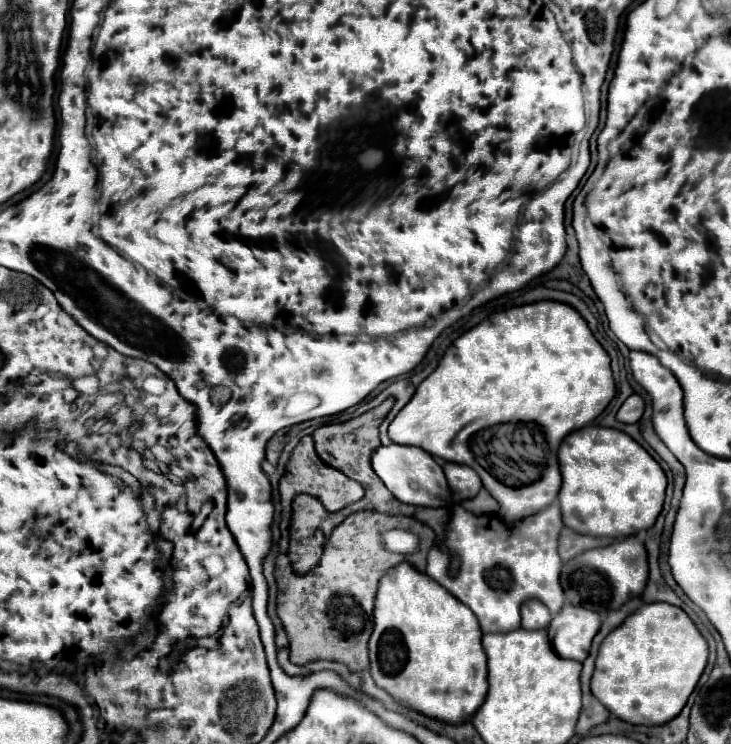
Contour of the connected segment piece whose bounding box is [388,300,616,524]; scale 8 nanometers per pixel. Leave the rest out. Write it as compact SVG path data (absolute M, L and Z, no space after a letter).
M540 300L540 302L534 302L534 304L524 304L524 306L516 306L516 308L498 312L498 314L490 316L488 320L480 322L470 332L462 334L446 350L446 354L440 360L438 368L416 388L416 394L412 396L412 400L392 420L390 428L388 428L388 434L390 434L394 444L416 446L416 448L426 450L432 456L444 458L446 462L466 464L472 470L476 470L476 474L480 476L480 480L482 480L484 488L488 490L488 494L500 504L500 510L498 510L496 516L502 518L506 524L516 524L516 522L522 522L522 518L528 518L530 514L538 514L538 510L544 510L546 506L556 502L556 496L558 496L560 486L562 486L560 468L558 468L558 446L560 446L562 438L566 434L582 428L590 420L598 418L604 412L604 408L610 404L614 394L616 394L616 386L614 386L614 378L612 378L612 370L610 370L610 356L598 344L598 340L594 338L594 334L590 332L588 324L586 324L586 320L572 306L568 306L564 302Z

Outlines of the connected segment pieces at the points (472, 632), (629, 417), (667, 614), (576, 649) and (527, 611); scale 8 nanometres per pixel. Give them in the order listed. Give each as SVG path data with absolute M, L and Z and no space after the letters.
M408 562L390 568L380 580L374 606L374 632L370 636L368 650L370 674L376 686L386 690L398 704L412 708L428 718L446 724L466 722L476 714L486 698L486 652L482 650L482 630L476 616L450 592L432 582L432 578L410 568Z
M632 394L618 410L616 414L616 420L618 422L624 422L624 424L634 424L642 418L642 412L644 412L644 400L638 396L638 394Z
M666 602L642 604L604 638L592 676L592 694L616 718L656 726L680 714L706 662L708 644L682 608Z
M564 606L562 612L552 618L548 628L550 644L562 658L584 662L598 628L600 618L596 612L578 606Z
M528 600L522 606L522 628L526 630L544 630L550 624L550 610L542 602Z

